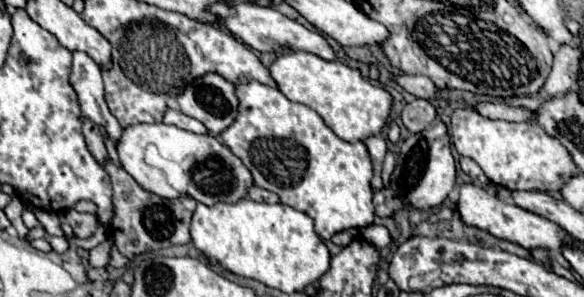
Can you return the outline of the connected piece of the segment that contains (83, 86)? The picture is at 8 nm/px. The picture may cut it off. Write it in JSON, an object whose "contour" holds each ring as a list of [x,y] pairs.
{"contour":[[[74,52],[70,86],[78,94],[82,116],[90,118],[98,126],[106,126],[110,138],[116,142],[120,138],[120,134],[122,134],[122,126],[112,116],[112,112],[110,112],[110,108],[108,108],[108,104],[104,100],[102,70],[84,52]]]}

